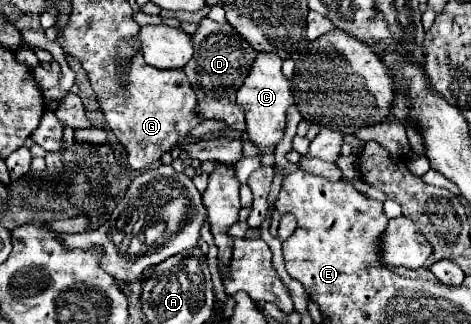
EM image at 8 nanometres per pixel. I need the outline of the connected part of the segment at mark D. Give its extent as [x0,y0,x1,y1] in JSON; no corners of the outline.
[184,17,258,131]

